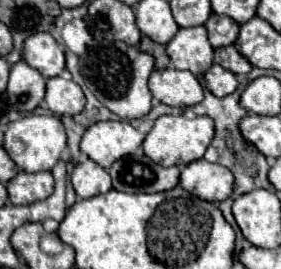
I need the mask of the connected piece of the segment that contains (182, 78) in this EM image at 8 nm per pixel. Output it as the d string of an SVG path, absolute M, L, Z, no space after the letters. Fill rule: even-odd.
M178 68L154 70L150 76L150 92L160 102L176 108L194 106L204 98L198 78L192 72Z

